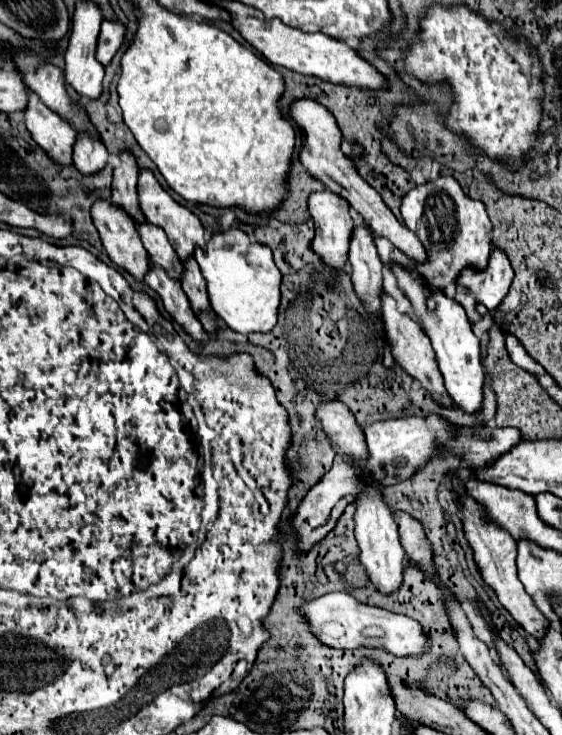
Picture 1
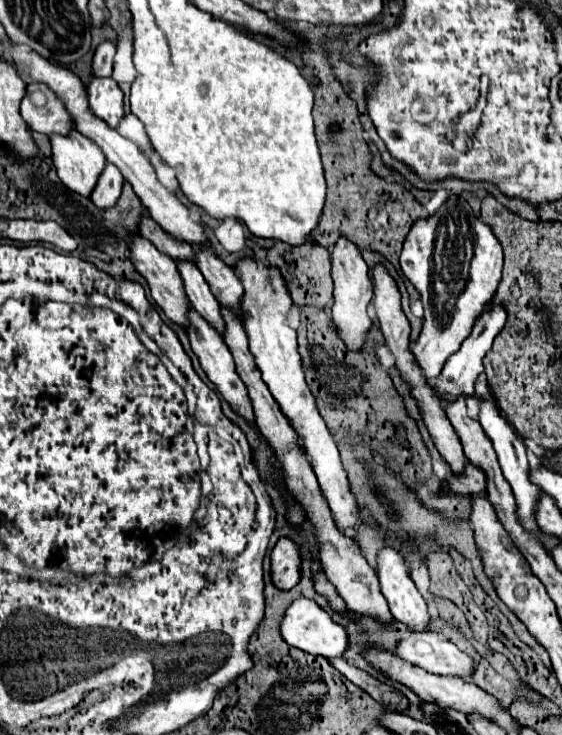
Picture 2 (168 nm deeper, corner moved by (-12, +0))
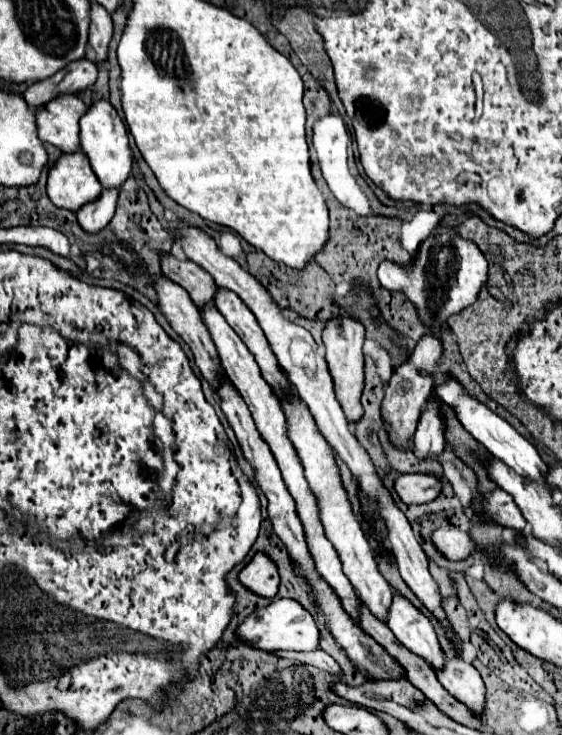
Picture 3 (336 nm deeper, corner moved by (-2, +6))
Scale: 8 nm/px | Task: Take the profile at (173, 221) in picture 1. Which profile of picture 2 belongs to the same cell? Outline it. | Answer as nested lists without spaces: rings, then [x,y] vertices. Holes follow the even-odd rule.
[[[192,245],[192,251],[196,255],[196,265],[202,271],[204,279],[210,285],[212,295],[224,303],[226,307],[232,307],[232,311],[236,311],[236,315],[240,317],[238,311],[238,301],[244,293],[242,283],[238,281],[238,277],[234,275],[232,267],[228,267],[216,253],[212,247],[208,245]]]

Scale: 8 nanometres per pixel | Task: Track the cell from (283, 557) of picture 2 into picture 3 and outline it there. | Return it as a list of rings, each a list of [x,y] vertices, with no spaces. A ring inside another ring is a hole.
[[[256,553],[254,559],[240,571],[238,579],[254,595],[270,597],[270,599],[278,593],[278,585],[280,585],[278,569],[264,553]]]

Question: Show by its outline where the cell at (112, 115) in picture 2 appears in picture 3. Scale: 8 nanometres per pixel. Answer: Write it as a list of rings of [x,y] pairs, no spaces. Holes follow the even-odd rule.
[[[110,101],[94,103],[88,109],[88,113],[80,119],[80,141],[82,141],[82,151],[90,159],[90,167],[94,171],[96,179],[102,183],[102,187],[120,189],[132,171],[132,151],[128,145],[128,135],[126,135],[124,123],[118,117],[116,109],[110,105]]]

